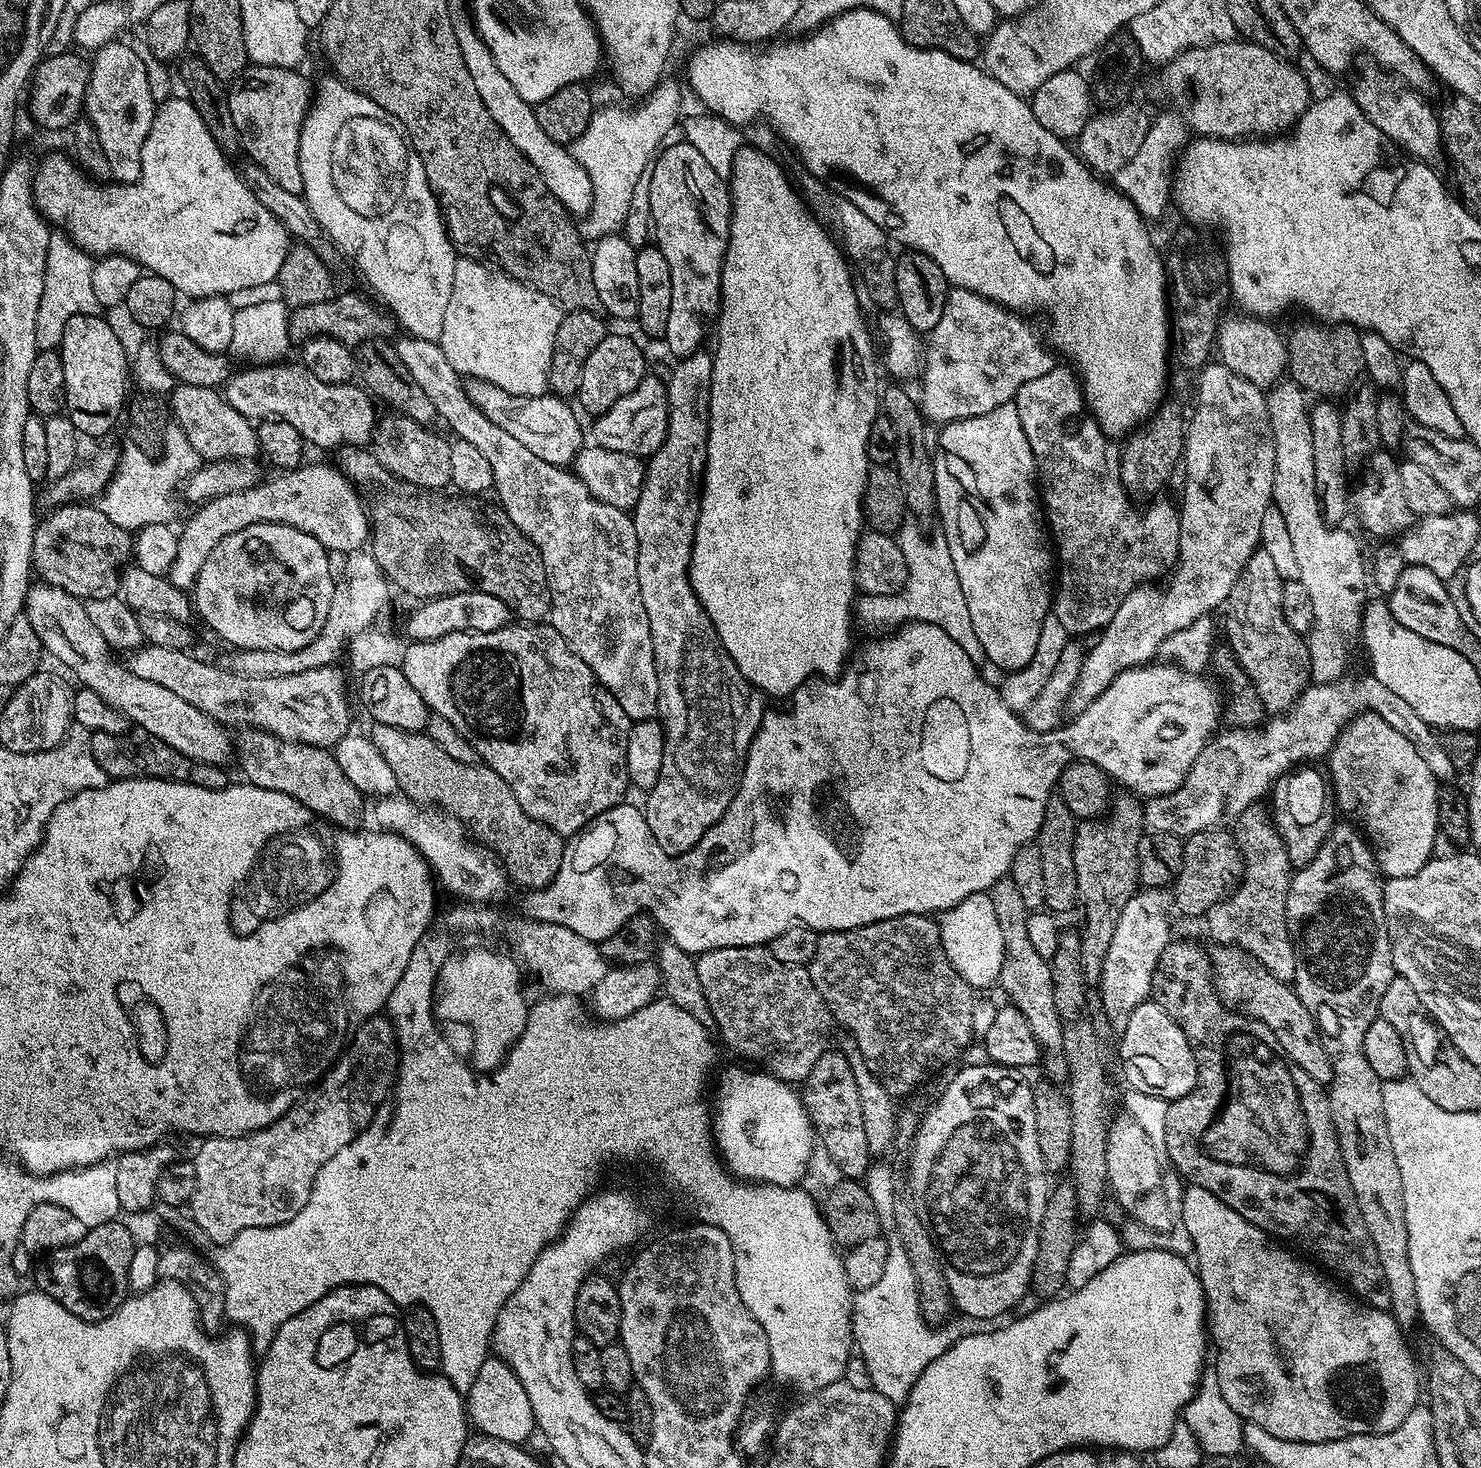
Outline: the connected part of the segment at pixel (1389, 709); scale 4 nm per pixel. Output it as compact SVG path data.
M1364 674L1358 680L1345 678L1335 680L1333 684L1313 683L1296 699L1291 710L1273 715L1272 721L1269 719L1263 726L1234 726L1230 732L1221 731L1208 741L1198 758L1194 758L1194 766L1181 788L1165 796L1151 797L1144 804L1145 829L1187 838L1202 830L1227 825L1227 820L1228 823L1235 821L1237 816L1259 801L1256 799L1280 775L1283 777L1291 773L1305 762L1316 762L1319 756L1327 757L1344 727L1361 712L1378 714L1386 723L1394 726L1394 730L1398 730L1398 734L1402 734L1402 738L1408 739L1414 750L1422 754L1422 762L1430 766L1430 774L1434 774L1437 781L1457 779L1456 767L1454 762L1450 762L1446 750L1442 750L1437 729L1422 722L1417 712L1401 696L1394 694L1394 690L1386 690L1378 678Z

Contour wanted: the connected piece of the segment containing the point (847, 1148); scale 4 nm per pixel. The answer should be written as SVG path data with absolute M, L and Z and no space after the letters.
M825 1050L822 1058L814 1062L810 1074L802 1081L802 1099L815 1139L836 1163L839 1175L844 1178L863 1177L870 1163L866 1129L862 1127L862 1105L858 1098L858 1086L854 1082L854 1070L850 1070L850 1062L843 1052Z

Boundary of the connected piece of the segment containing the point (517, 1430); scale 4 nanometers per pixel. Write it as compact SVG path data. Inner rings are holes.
M495 1358L480 1361L478 1378L470 1381L466 1393L466 1411L477 1433L498 1438L502 1442L523 1445L524 1439L536 1428L536 1419L530 1410L530 1398L518 1382L518 1374L506 1366L506 1362Z

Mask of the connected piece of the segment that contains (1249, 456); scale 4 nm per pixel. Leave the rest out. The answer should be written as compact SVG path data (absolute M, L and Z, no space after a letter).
M1223 362L1205 364L1199 369L1198 376L1200 385L1196 388L1196 409L1193 412L1191 409L1184 438L1184 505L1181 503L1178 508L1180 541L1176 563L1167 577L1168 585L1159 588L1159 583L1145 582L1126 594L1118 610L1114 610L1114 618L1110 618L1107 626L1095 637L1096 645L1087 649L1082 674L1068 700L1069 713L1086 710L1086 706L1090 706L1090 702L1094 702L1098 694L1102 694L1102 690L1112 685L1118 674L1153 663L1162 642L1166 642L1166 638L1170 638L1174 630L1182 630L1183 627L1190 626L1190 622L1215 613L1216 607L1217 611L1227 604L1230 590L1234 590L1234 582L1238 582L1246 562L1250 562L1250 554L1254 554L1260 547L1262 518L1266 515L1266 510L1273 507L1272 491L1276 469L1274 438L1265 389L1254 386L1254 382L1246 382L1246 378L1234 374L1234 370L1227 368Z

